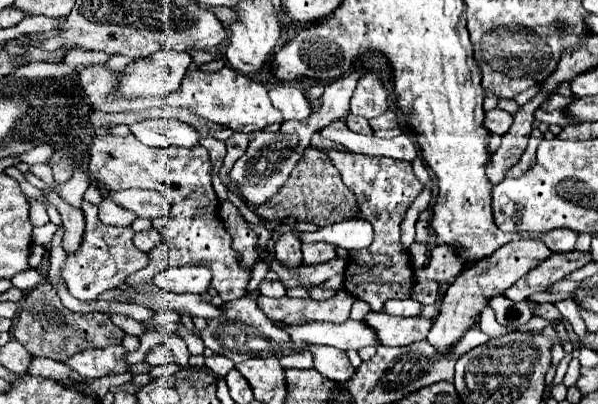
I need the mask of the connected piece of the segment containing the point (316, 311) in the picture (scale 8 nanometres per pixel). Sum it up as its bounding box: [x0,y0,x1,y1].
[256,291,354,323]

